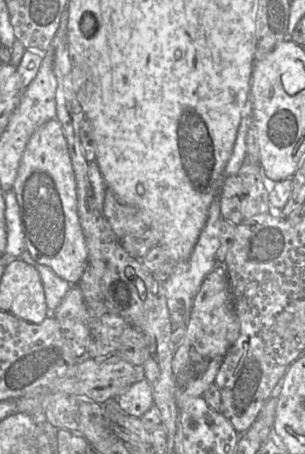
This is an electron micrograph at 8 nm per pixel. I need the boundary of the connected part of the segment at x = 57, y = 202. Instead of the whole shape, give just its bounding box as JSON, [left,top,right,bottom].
[12,119,88,285]

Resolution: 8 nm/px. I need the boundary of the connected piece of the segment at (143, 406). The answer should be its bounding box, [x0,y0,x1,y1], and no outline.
[116,377,154,418]

